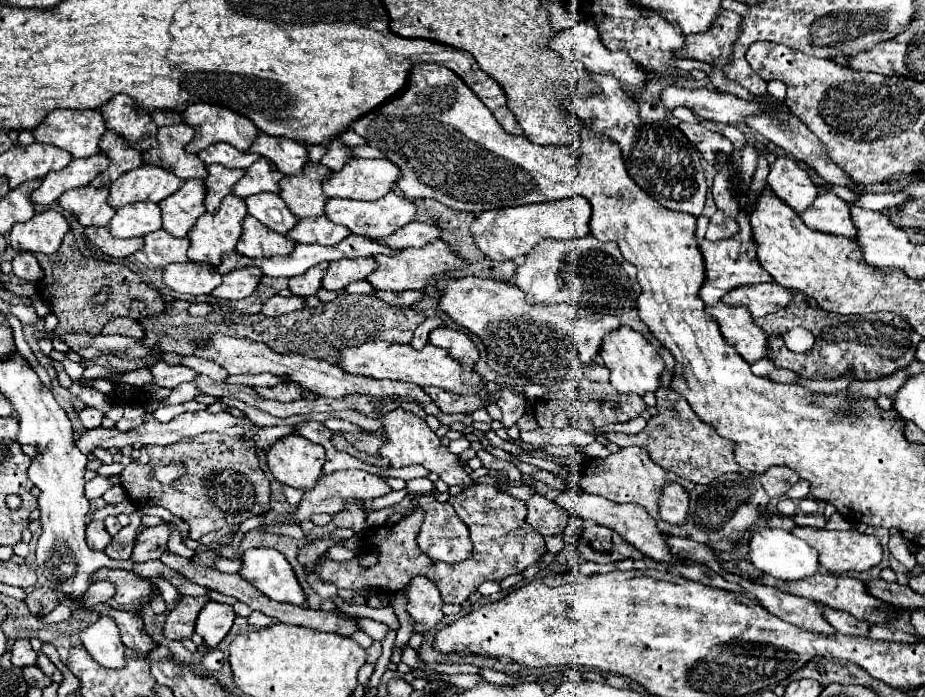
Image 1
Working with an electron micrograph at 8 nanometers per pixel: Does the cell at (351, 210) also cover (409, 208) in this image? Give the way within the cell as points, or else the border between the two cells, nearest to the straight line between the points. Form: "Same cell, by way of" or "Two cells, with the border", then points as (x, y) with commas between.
Same cell, by way of (380, 217)

